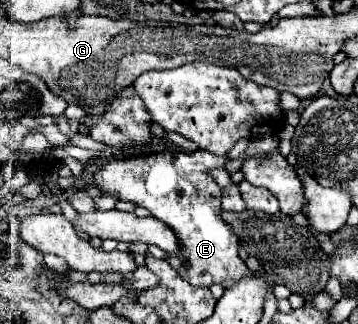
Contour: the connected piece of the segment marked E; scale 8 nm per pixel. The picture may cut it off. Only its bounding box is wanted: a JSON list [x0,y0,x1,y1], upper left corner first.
[95,149,247,289]

